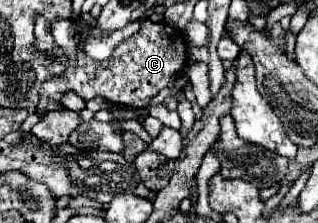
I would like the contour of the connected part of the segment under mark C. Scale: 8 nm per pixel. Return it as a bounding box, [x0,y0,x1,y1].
[35,17,187,119]

